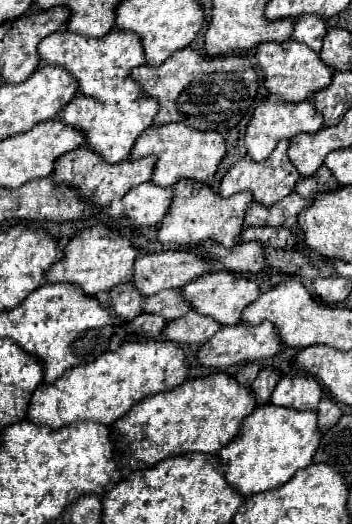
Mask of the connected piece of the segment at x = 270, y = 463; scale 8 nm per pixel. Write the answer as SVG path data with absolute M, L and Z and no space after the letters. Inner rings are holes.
M271 403L259 405L253 415L243 421L241 435L219 451L225 465L225 479L243 497L251 497L259 491L281 487L299 469L313 463L313 455L319 449L321 431L317 427L315 411L297 411L287 407L275 407Z

